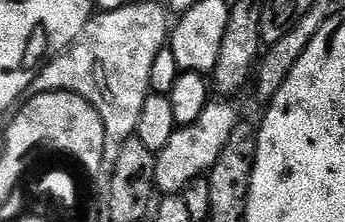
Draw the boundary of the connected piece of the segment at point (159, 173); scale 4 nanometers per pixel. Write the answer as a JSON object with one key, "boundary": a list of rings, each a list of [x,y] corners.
{"boundary":[[[209,102],[194,124],[178,127],[170,140],[160,145],[158,152],[161,153],[158,156],[156,153],[151,168],[152,187],[166,196],[184,193],[192,180],[202,179],[212,169],[238,123],[239,117],[231,105]]]}

